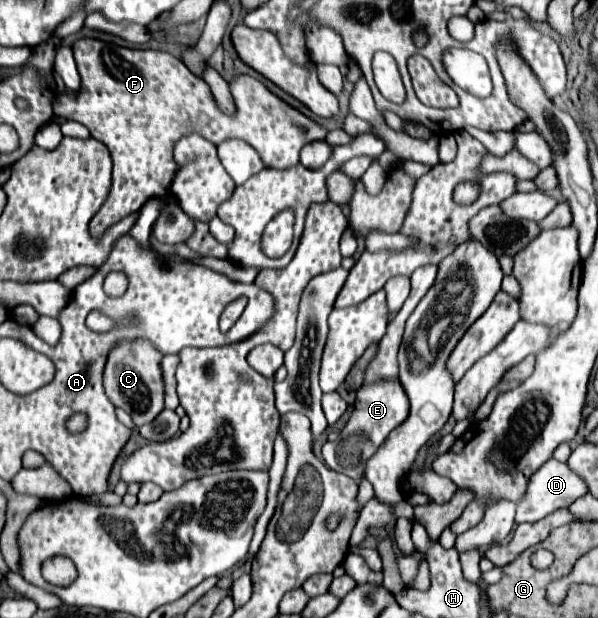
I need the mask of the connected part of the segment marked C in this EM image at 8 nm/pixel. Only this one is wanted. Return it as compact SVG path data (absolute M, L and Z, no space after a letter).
M124 341L108 355L104 371L104 389L108 399L130 413L134 427L150 423L164 409L164 381L160 377L160 359L162 355L148 345L148 341Z

